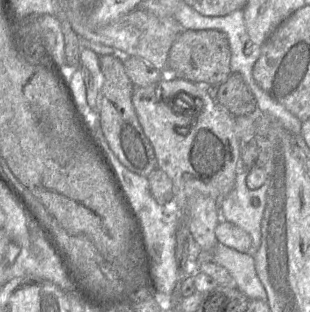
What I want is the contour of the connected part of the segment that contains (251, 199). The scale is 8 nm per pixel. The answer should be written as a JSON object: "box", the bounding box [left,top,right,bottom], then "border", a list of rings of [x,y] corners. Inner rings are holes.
{"box":[219,168,269,256],"border":[[[240,168],[230,193],[219,204],[220,217],[245,230],[252,239],[249,255],[254,256],[261,245],[261,221],[266,204],[269,180],[258,189],[246,185],[247,168]]]}

